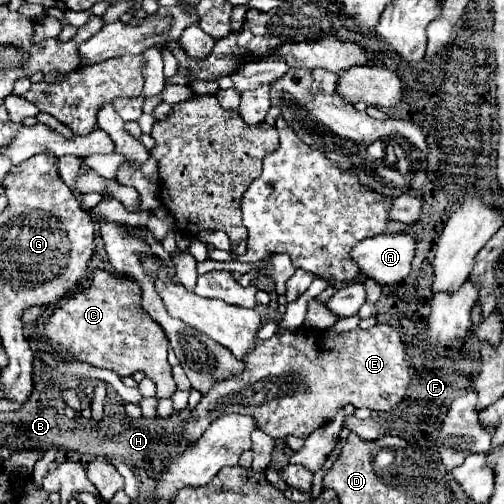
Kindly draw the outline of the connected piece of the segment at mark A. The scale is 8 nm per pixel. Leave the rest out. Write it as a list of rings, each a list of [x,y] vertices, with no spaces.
[[[377,234],[361,240],[351,256],[357,260],[361,274],[379,284],[397,284],[411,272],[417,238],[409,234]]]

